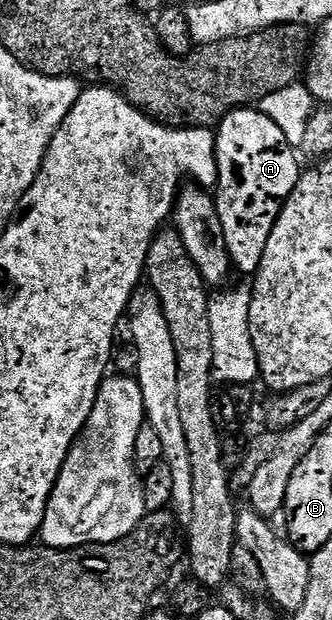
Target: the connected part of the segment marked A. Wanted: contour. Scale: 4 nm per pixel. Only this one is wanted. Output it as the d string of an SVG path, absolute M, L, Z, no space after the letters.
M260 108L232 109L222 117L215 129L217 139L217 184L215 200L219 219L223 219L223 235L227 239L227 251L232 268L241 273L256 274L261 266L267 239L277 222L277 216L285 206L285 200L293 194L303 172L297 162L298 150L287 139L287 135Z

